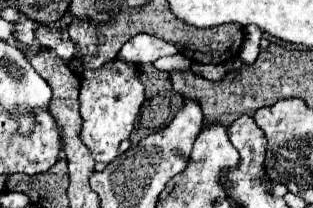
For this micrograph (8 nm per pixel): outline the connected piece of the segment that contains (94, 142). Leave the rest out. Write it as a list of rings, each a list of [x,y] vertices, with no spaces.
[[[122,60],[106,62],[102,68],[96,70],[80,66],[78,74],[84,74],[80,78],[80,96],[78,96],[82,116],[80,140],[88,146],[96,162],[110,164],[118,154],[120,142],[126,140],[134,128],[136,116],[144,102],[144,84],[136,76],[136,66]]]

